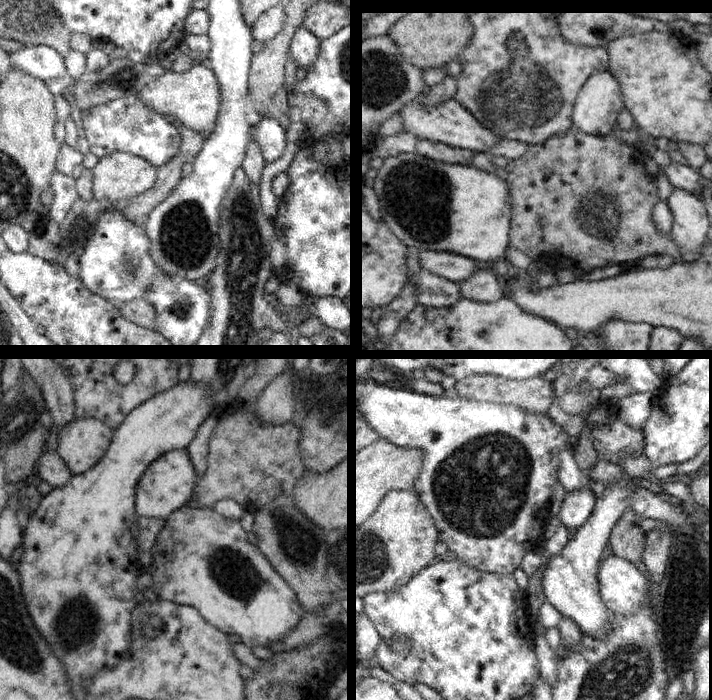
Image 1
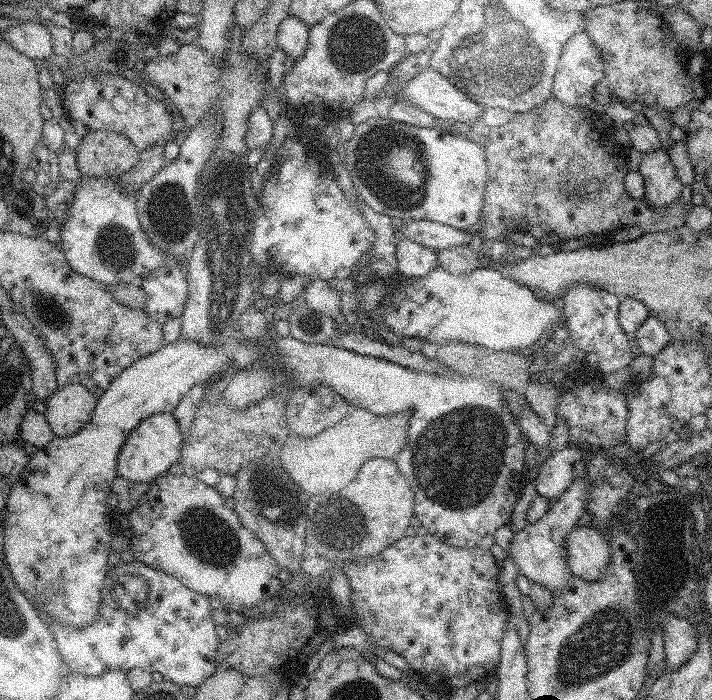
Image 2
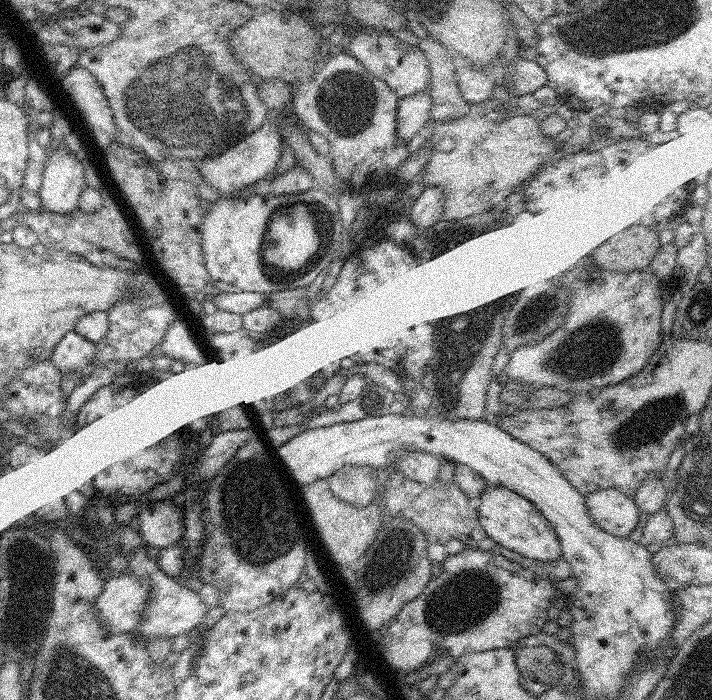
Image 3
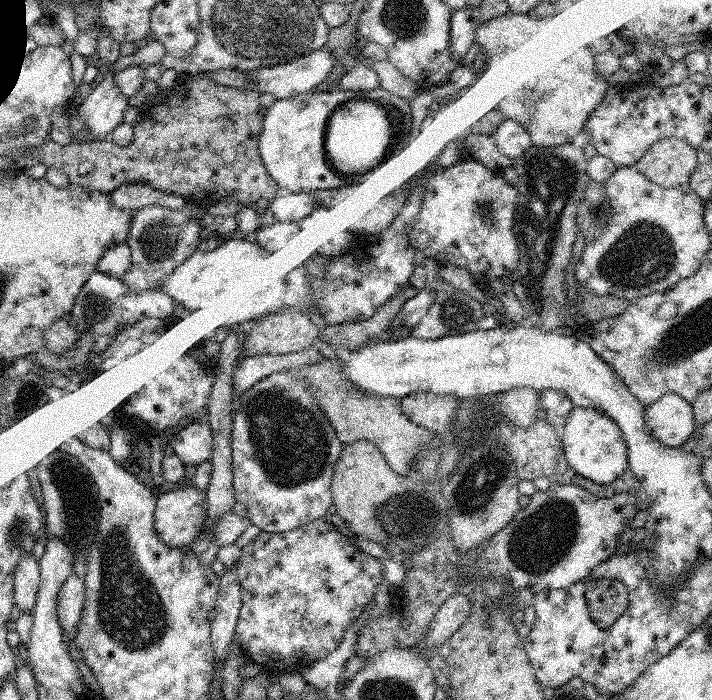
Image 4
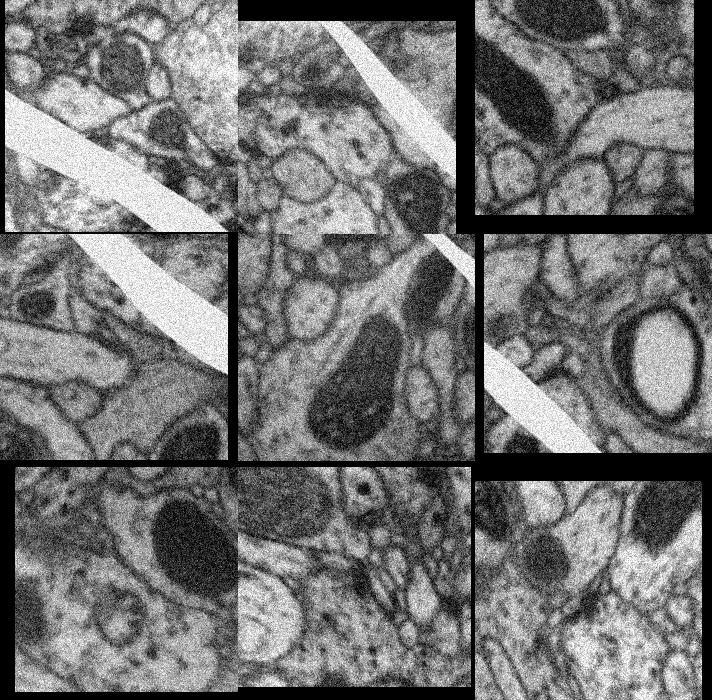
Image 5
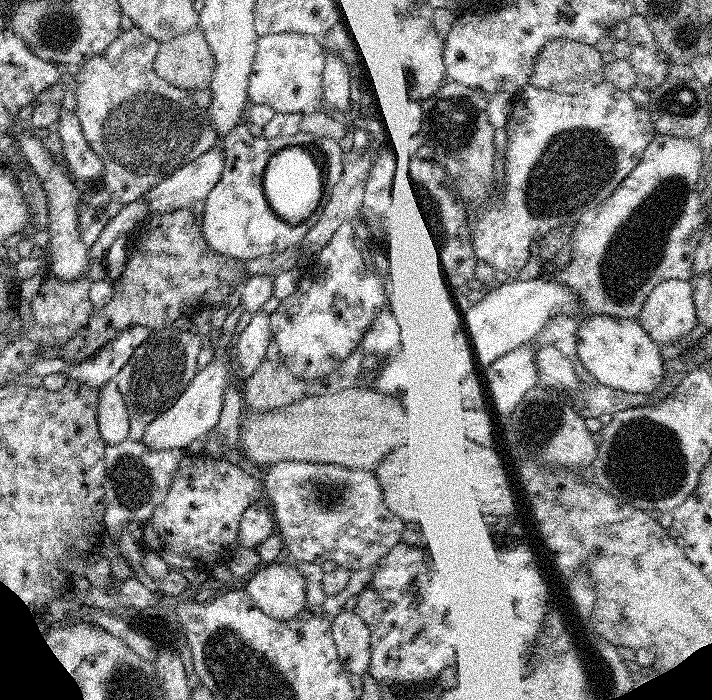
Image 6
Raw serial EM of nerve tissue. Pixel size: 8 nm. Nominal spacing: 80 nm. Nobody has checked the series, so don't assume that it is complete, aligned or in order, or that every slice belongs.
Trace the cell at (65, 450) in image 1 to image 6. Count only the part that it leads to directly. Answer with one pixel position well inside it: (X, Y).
(669, 314)

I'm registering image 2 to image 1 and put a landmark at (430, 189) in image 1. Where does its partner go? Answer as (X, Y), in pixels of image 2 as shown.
(404, 155)

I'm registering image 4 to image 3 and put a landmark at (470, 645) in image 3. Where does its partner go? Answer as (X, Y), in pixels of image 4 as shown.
(546, 584)

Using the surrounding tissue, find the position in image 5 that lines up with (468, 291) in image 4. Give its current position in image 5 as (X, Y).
(26, 287)

